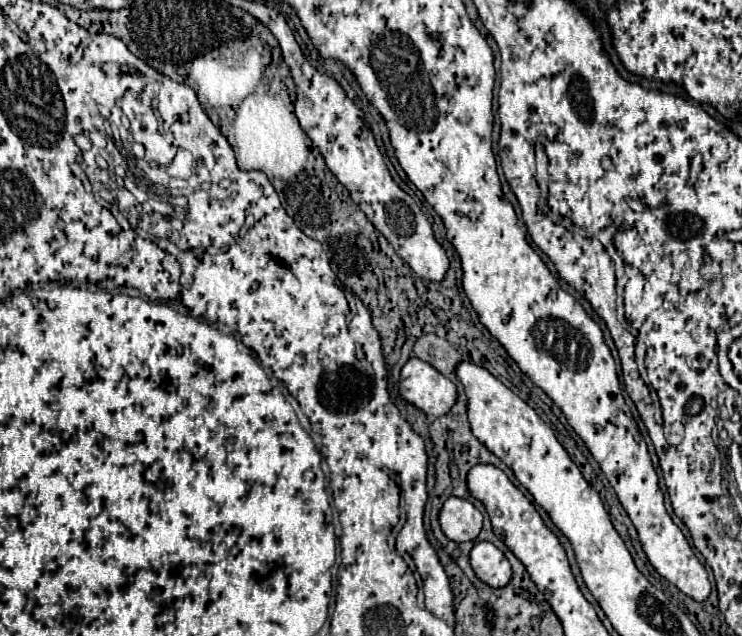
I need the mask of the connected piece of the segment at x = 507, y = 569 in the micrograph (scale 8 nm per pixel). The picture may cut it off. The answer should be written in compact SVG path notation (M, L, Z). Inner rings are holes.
M475 542L471 550L471 568L477 578L491 588L503 588L511 580L511 564L491 542Z

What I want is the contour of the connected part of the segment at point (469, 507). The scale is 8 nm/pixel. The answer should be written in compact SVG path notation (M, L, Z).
M451 496L441 508L439 522L449 540L469 542L479 536L483 528L483 514L469 500Z

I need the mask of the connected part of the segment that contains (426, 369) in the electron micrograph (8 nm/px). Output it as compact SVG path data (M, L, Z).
M411 358L401 370L401 396L427 416L443 416L455 406L457 388L431 364Z

